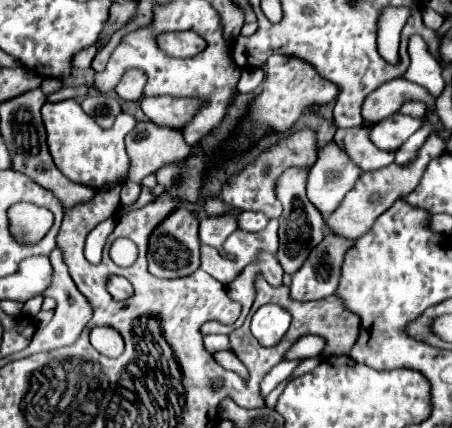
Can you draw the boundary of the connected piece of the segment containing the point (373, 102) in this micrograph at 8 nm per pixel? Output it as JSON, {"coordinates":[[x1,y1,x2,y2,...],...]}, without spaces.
{"coordinates":[[392,80,388,84,384,84,382,88,378,88,368,100,364,100,364,108,362,108,362,116,364,122,380,122,386,116,390,116,392,112,400,110,400,104,406,100,422,100,428,108,434,106,434,98,420,86,406,82,406,80]]}

